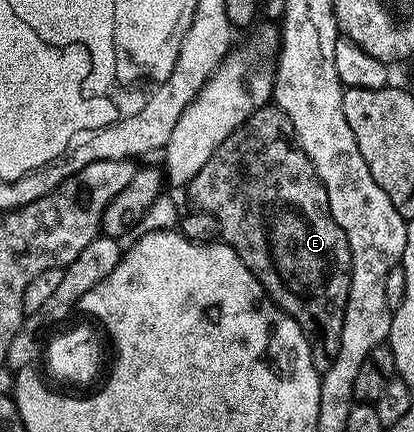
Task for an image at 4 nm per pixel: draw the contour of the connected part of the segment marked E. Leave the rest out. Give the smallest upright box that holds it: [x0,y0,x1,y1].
[186,104,352,374]

